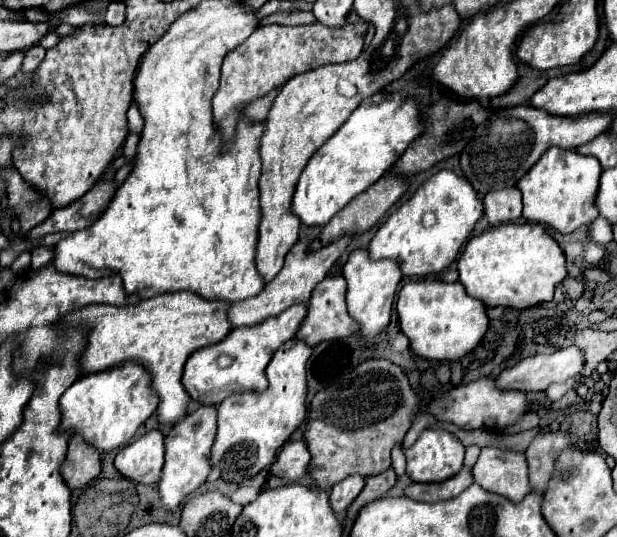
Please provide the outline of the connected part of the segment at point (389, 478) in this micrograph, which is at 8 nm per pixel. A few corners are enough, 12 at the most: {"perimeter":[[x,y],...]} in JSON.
{"perimeter":[[395,471],[367,477],[347,517],[355,517],[359,509],[383,497],[395,485]]}

